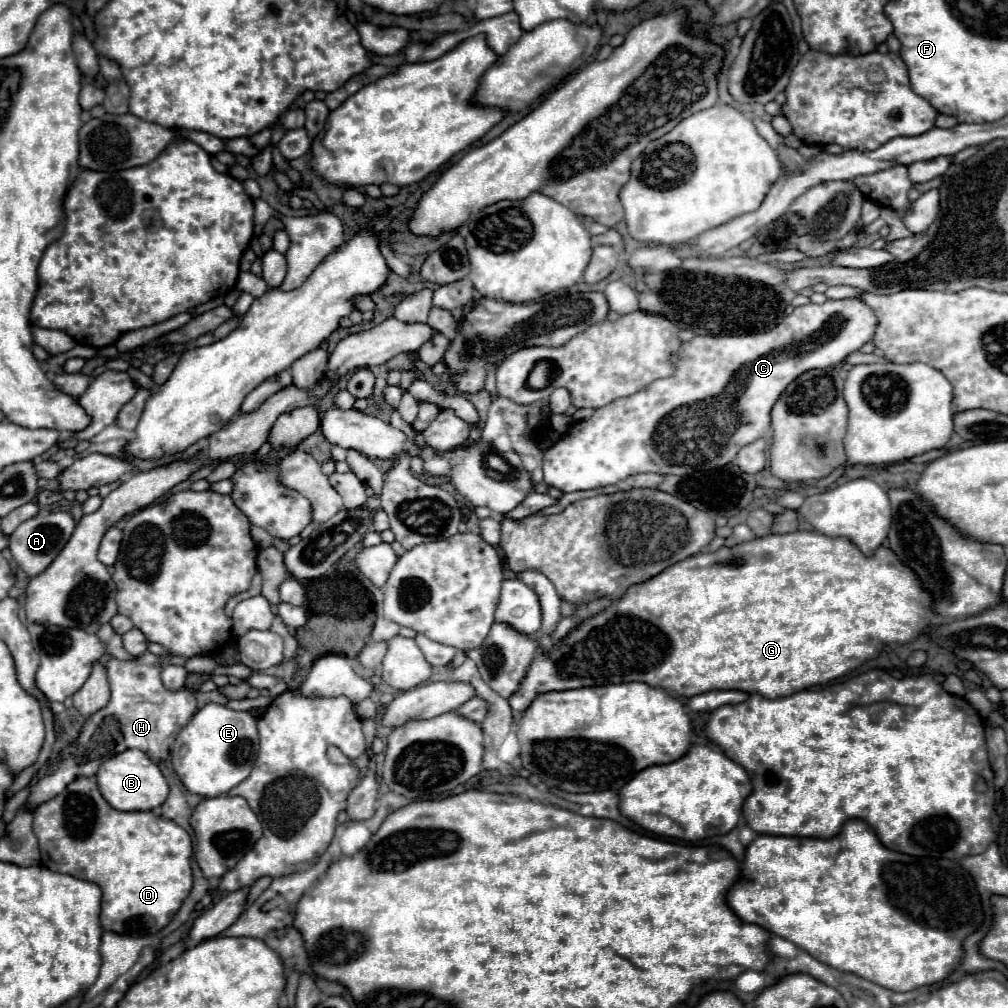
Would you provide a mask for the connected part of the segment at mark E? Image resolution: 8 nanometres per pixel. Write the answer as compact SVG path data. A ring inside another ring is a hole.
M210 703L198 709L192 721L178 733L170 753L172 765L190 793L218 797L250 775L258 755L258 741L256 717L246 711L234 711L226 705Z

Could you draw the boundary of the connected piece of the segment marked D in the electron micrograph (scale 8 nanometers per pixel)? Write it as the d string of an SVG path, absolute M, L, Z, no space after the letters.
M80 777L72 781L60 795L34 809L34 835L40 843L42 865L50 871L68 873L96 883L102 889L102 913L100 923L106 931L130 933L134 937L154 935L164 929L172 915L180 909L182 901L192 889L192 839L174 821L156 817L152 811L124 813L108 805L98 791L96 779Z

